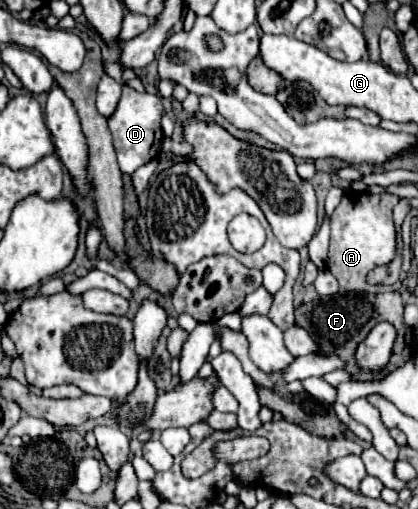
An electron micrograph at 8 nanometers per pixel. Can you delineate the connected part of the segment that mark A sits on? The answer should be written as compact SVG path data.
M348 192L330 216L330 252L328 270L346 292L382 292L384 288L366 282L368 272L374 266L388 264L396 252L396 230L392 222L392 208L400 198L394 194L370 194L370 192Z

